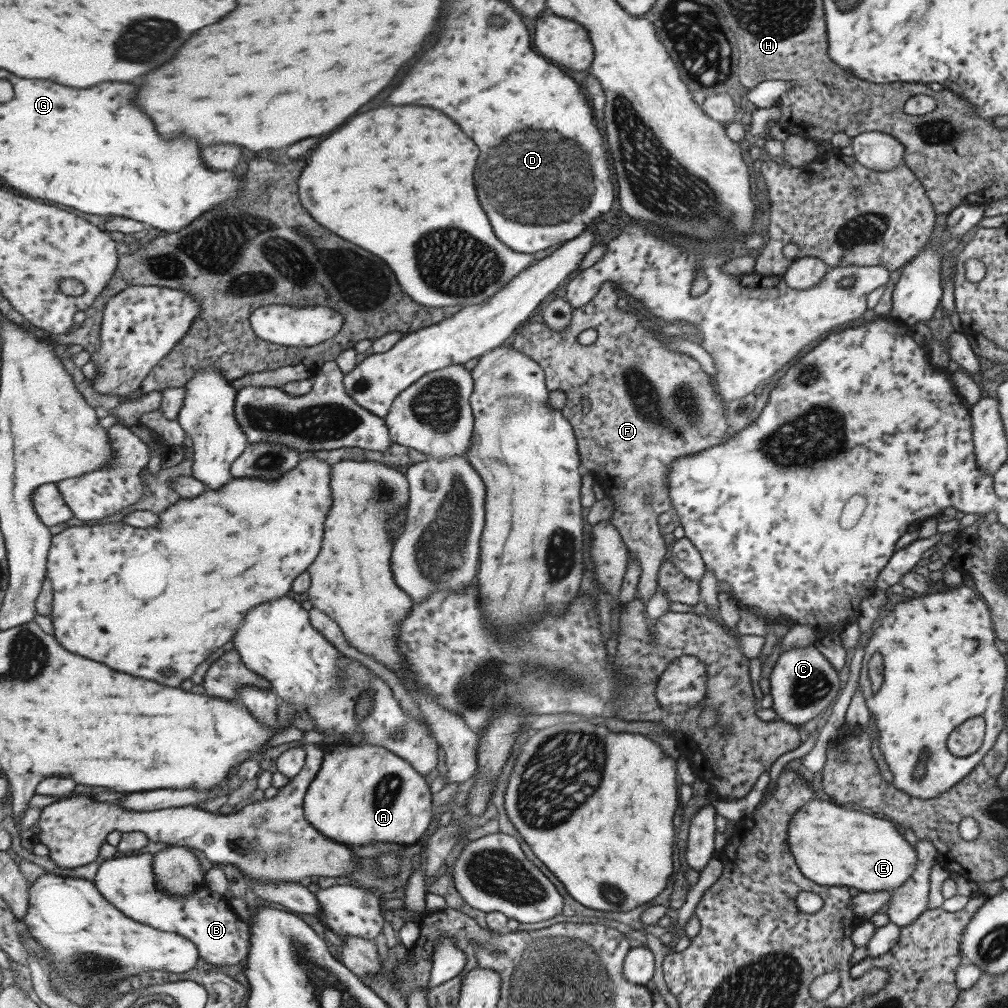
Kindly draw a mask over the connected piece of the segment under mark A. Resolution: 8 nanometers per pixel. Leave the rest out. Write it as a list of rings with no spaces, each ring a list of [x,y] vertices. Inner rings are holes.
[[[341,744],[324,753],[321,770],[304,800],[306,819],[325,836],[344,845],[393,842],[407,846],[425,841],[433,820],[429,779],[410,761],[375,744]]]

